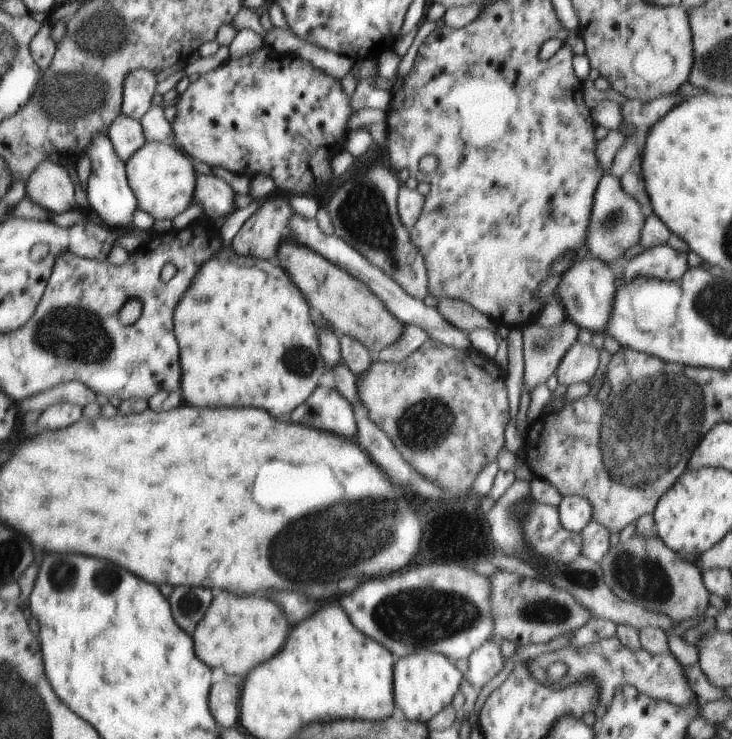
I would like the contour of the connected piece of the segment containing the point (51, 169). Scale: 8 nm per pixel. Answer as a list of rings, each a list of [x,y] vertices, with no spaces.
[[[46,160],[28,180],[26,192],[49,212],[64,214],[76,208],[78,188],[62,163]]]

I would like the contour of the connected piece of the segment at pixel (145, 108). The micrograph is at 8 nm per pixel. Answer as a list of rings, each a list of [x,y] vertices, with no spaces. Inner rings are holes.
[[[148,69],[134,70],[126,78],[123,112],[142,120],[150,110],[158,90],[158,76]]]

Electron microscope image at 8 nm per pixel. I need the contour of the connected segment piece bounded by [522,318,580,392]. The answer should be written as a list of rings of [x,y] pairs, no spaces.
[[[568,318],[551,327],[538,326],[534,322],[522,330],[523,383],[530,392],[556,372],[566,352],[578,341],[578,332],[578,325]]]

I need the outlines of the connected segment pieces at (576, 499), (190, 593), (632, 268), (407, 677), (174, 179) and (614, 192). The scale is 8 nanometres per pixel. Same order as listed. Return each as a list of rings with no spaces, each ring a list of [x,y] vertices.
[[[563,494],[559,510],[561,522],[570,532],[581,532],[594,516],[592,504],[583,495]]]
[[[178,586],[170,602],[174,602],[174,614],[178,622],[186,626],[188,634],[194,634],[212,602],[212,590],[196,588],[196,586],[192,588]]]
[[[671,246],[644,250],[624,266],[618,282],[630,284],[636,278],[656,278],[662,281],[680,280],[688,273],[688,256]]]
[[[420,650],[416,654],[406,656],[406,658],[400,656],[396,666],[394,666],[396,706],[398,706],[401,715],[409,721],[426,723],[452,702],[462,678],[463,674],[460,674],[460,670],[444,654]]]
[[[154,141],[146,143],[137,156],[128,160],[127,167],[130,175],[130,186],[138,195],[140,208],[148,212],[156,220],[174,220],[194,202],[196,190],[196,172],[192,162],[170,144]]]
[[[611,174],[603,176],[598,184],[597,192],[594,194],[593,212],[588,230],[587,247],[591,254],[608,264],[619,258],[624,258],[625,253],[629,248],[634,246],[636,242],[640,244],[642,226],[644,226],[644,214],[642,214],[640,204],[638,204],[630,194],[626,194],[626,192],[620,188],[620,180],[618,180],[616,176]]]

